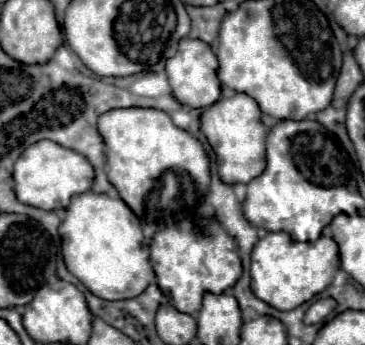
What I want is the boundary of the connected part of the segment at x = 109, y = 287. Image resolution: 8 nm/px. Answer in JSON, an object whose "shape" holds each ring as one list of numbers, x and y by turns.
{"shape":[[93,191,75,195,59,227,63,259,69,269,93,295,101,299,131,299,141,295,151,283,149,249,141,231,139,217,119,197,99,195]]}

